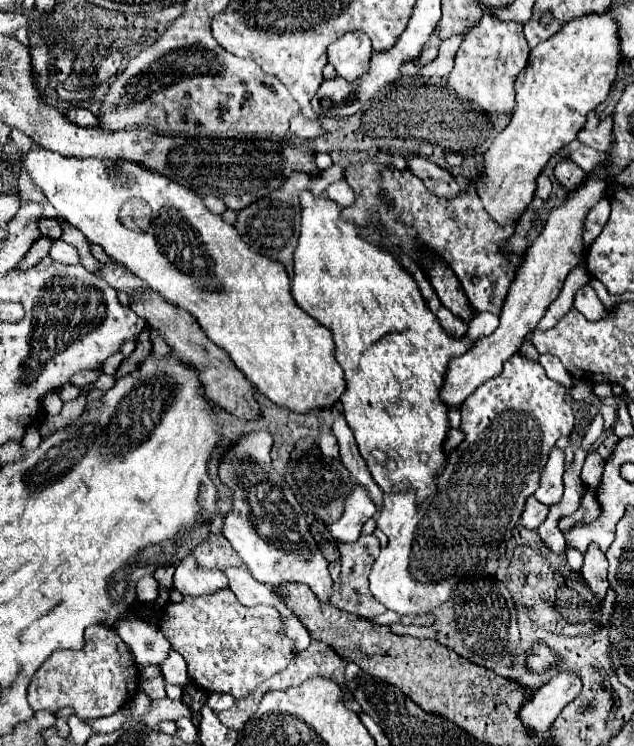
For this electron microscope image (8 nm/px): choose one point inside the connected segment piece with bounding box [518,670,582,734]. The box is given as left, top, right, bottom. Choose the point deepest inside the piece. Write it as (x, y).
(543, 705)

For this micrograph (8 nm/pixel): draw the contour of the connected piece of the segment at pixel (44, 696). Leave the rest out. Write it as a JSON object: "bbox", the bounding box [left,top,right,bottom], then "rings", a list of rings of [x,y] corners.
{"bbox":[28,624,138,718],"rings":[[[106,624],[88,626],[82,650],[56,650],[34,674],[28,690],[28,702],[34,710],[74,708],[78,718],[102,718],[120,710],[138,690],[138,666],[126,644]]]}

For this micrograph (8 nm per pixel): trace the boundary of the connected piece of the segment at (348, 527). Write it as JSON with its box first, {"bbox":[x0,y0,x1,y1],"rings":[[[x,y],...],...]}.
{"bbox":[330,484,378,542],"rings":[[[356,484],[344,502],[342,518],[336,520],[334,524],[330,524],[330,534],[338,542],[354,542],[354,538],[358,538],[358,534],[362,532],[364,522],[374,518],[376,512],[378,512],[378,508],[370,500],[366,488]]]}

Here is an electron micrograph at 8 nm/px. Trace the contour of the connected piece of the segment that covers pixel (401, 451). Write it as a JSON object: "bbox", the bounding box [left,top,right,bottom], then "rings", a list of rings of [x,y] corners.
{"bbox":[292,192,498,506],"rings":[[[302,192],[300,194],[300,202],[302,202],[302,234],[300,234],[300,240],[298,240],[298,248],[294,252],[294,280],[292,280],[292,296],[296,300],[296,304],[308,312],[312,318],[316,318],[322,326],[330,328],[332,336],[334,336],[334,344],[336,344],[336,362],[342,366],[344,370],[344,380],[346,380],[346,390],[344,394],[340,396],[340,402],[342,402],[342,414],[348,422],[348,426],[354,430],[356,434],[356,444],[358,444],[358,450],[362,454],[362,458],[366,460],[368,464],[368,470],[374,478],[374,482],[382,488],[384,494],[390,494],[390,492],[404,492],[404,486],[408,486],[408,490],[414,490],[416,492],[416,504],[422,506],[422,502],[428,498],[428,494],[432,494],[436,490],[436,476],[442,474],[446,462],[448,462],[448,454],[444,452],[444,442],[446,442],[446,434],[448,434],[448,406],[442,402],[440,398],[440,390],[442,390],[442,384],[444,384],[444,374],[446,374],[446,368],[448,368],[448,362],[456,356],[462,356],[464,352],[468,352],[474,342],[480,338],[480,336],[486,336],[486,334],[492,334],[492,330],[498,326],[498,316],[494,314],[476,314],[476,318],[470,322],[468,326],[468,332],[466,336],[462,338],[452,338],[448,336],[438,318],[430,312],[430,308],[426,306],[424,298],[420,296],[420,290],[414,282],[414,278],[396,262],[396,258],[390,254],[390,252],[382,252],[380,246],[374,246],[370,244],[368,240],[362,240],[354,228],[354,224],[350,222],[344,222],[340,218],[340,206],[336,202],[330,202],[328,198],[314,198],[310,192]]]}

